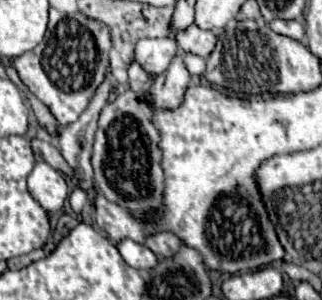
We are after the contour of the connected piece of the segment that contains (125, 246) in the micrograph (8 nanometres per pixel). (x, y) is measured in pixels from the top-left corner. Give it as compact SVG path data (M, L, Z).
M123 239L117 245L117 249L119 249L121 257L135 269L149 269L157 263L157 257L149 247L141 245L141 243L135 243L131 239Z

